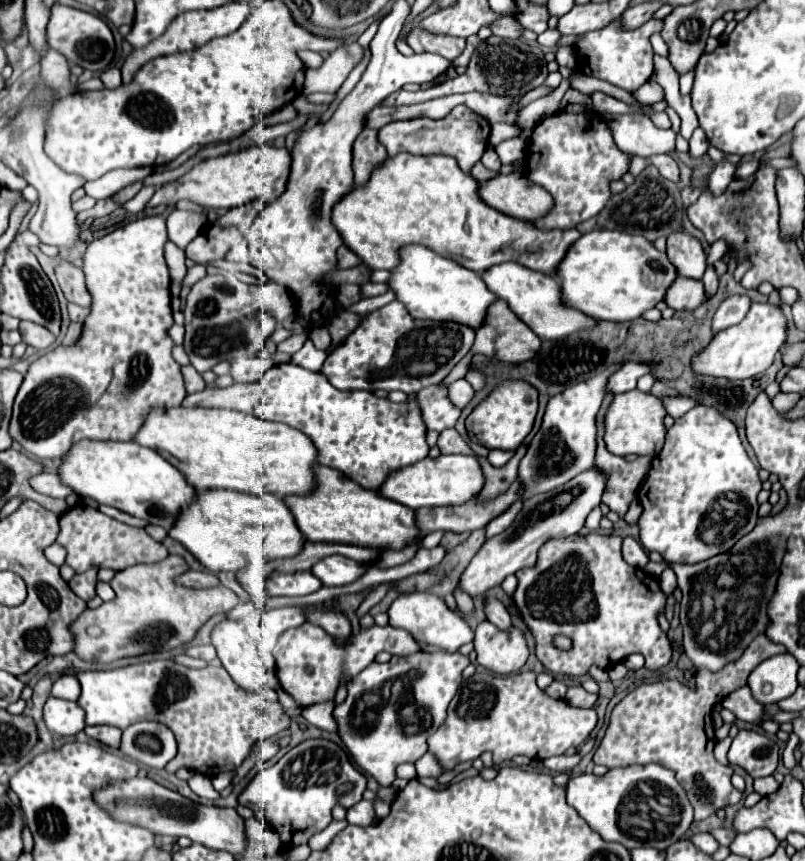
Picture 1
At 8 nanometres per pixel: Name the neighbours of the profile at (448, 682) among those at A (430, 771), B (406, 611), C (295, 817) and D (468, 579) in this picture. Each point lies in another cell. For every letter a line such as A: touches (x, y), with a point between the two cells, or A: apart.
A: touches (421, 756)
B: touches (439, 651)
C: touches (354, 763)
D: apart

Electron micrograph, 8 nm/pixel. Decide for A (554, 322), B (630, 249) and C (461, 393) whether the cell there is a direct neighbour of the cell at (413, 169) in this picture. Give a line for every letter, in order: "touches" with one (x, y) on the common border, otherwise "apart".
A: touches (521, 265)
B: touches (565, 254)
C: apart

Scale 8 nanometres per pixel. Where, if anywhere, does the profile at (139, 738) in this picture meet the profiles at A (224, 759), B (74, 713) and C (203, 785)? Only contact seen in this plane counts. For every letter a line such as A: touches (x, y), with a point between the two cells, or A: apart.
A: touches (163, 725)
B: apart
C: apart

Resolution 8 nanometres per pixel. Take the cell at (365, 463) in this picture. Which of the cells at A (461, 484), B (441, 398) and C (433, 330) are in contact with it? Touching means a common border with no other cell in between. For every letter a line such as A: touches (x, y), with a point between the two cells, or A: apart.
A: touches (400, 469)
B: touches (420, 412)
C: touches (342, 389)

